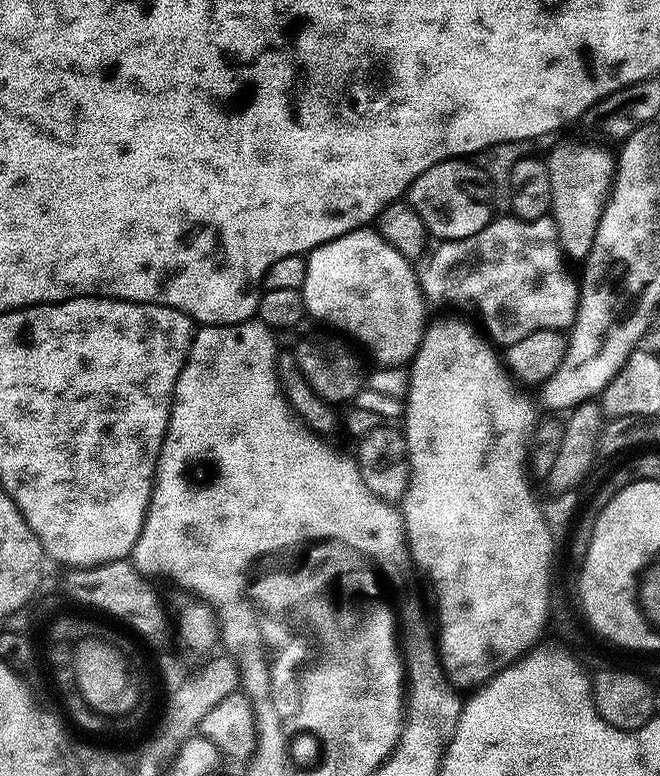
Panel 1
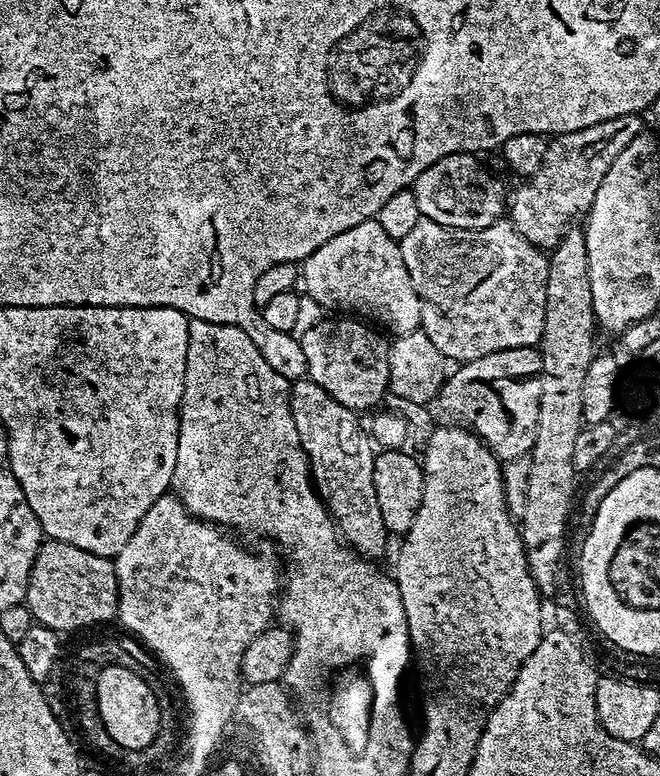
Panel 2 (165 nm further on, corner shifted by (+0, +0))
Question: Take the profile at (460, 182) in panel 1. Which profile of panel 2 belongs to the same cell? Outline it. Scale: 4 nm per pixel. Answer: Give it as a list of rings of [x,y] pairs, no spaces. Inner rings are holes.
[[[475,155],[451,156],[426,170],[410,189],[414,202],[418,202],[421,221],[437,224],[439,228],[452,228],[455,232],[474,232],[501,219],[504,192],[500,184],[479,164]]]

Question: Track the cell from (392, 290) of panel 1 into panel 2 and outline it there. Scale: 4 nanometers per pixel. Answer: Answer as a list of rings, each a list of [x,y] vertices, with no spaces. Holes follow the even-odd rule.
[[[375,222],[356,224],[301,256],[298,288],[302,296],[304,291],[303,299],[308,299],[316,308],[337,308],[340,312],[357,312],[365,316],[392,342],[413,335],[420,326],[418,298],[400,248],[386,238]]]

